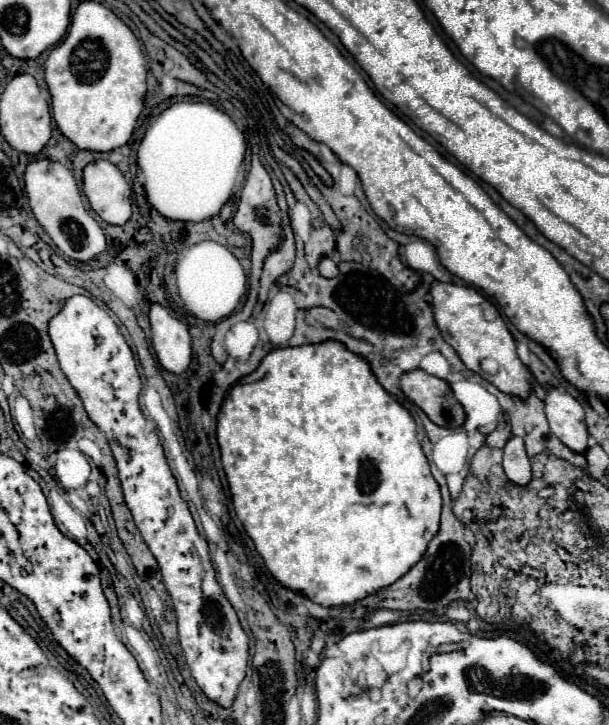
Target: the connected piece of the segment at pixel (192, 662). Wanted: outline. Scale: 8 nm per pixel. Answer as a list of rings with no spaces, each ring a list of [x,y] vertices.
[[[88,296],[68,298],[60,312],[48,322],[48,334],[62,372],[82,398],[90,420],[108,438],[118,464],[126,504],[144,542],[158,560],[164,586],[172,596],[178,638],[192,678],[214,704],[230,708],[246,676],[250,638],[216,582],[208,542],[198,534],[188,504],[180,496],[162,444],[156,432],[146,426],[146,418],[138,406],[142,384],[134,354],[108,312]]]

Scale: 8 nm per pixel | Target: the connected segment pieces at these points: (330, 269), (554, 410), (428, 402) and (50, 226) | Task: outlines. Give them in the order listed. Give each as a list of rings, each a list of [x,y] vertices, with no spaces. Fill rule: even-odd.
[[[324,258],[324,260],[320,262],[320,266],[318,266],[318,272],[320,272],[320,276],[324,276],[324,278],[336,278],[336,276],[338,276],[338,266],[336,266],[330,258]]]
[[[550,388],[546,396],[546,418],[550,422],[550,430],[564,442],[572,452],[584,454],[590,446],[586,422],[584,422],[584,408],[576,398],[568,392],[560,392],[558,388]]]
[[[412,370],[402,374],[400,388],[434,424],[442,428],[460,428],[464,424],[464,408],[456,402],[448,382],[424,370]]]
[[[48,158],[32,160],[28,162],[24,172],[24,186],[36,220],[48,232],[48,236],[58,246],[58,250],[62,250],[68,258],[74,258],[80,262],[86,262],[96,254],[104,252],[106,248],[104,232],[100,224],[94,220],[94,216],[84,208],[78,184],[66,166]]]

